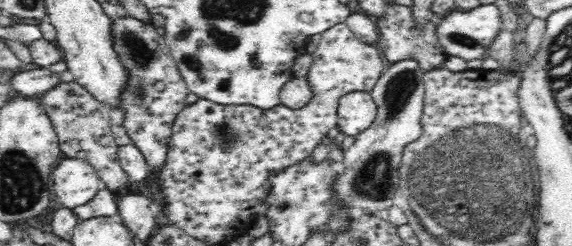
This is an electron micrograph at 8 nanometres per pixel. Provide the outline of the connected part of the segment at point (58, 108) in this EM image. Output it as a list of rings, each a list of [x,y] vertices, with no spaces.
[[[75,81],[57,83],[57,86],[51,87],[42,95],[39,102],[45,108],[58,135],[63,156],[81,158],[90,163],[107,188],[115,192],[118,192],[120,187],[130,184],[130,177],[119,163],[117,155],[119,145],[114,141],[109,130],[111,109],[102,107],[101,101]]]

